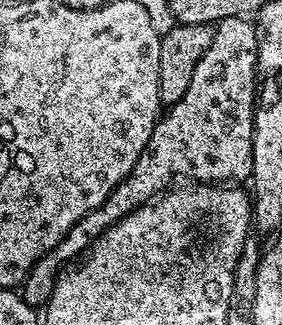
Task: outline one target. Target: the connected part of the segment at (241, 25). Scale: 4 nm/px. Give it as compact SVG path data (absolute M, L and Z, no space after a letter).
M231 17L215 22L212 31L212 42L206 47L206 55L198 59L198 67L194 67L194 75L190 75L190 87L186 87L186 95L178 99L157 120L154 131L142 151L138 155L138 163L122 179L110 196L94 211L87 213L81 221L54 246L45 257L38 259L22 282L22 296L27 305L43 307L48 304L48 296L52 294L52 284L64 272L69 263L75 262L87 253L89 246L97 241L104 230L118 223L126 215L130 215L139 205L147 205L157 195L165 192L173 184L176 176L180 179L191 179L196 183L244 183L252 176L252 123L258 108L256 101L256 77L258 78L258 51L260 38L255 24L251 25L248 17Z

